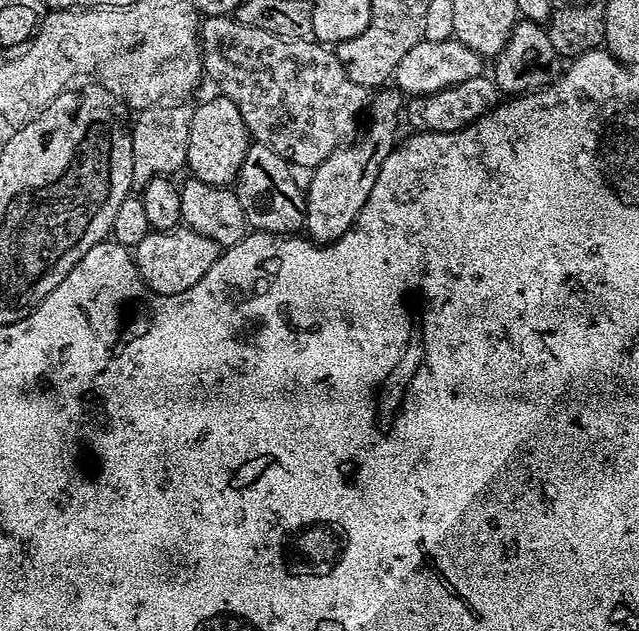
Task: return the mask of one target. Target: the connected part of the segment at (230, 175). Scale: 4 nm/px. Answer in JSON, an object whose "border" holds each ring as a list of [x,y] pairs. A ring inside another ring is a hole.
{"border":[[[214,97],[208,103],[194,108],[189,129],[189,153],[186,170],[192,176],[205,181],[214,187],[227,187],[234,184],[239,176],[241,161],[245,161],[245,153],[249,146],[247,126],[233,101],[222,97]]]}

